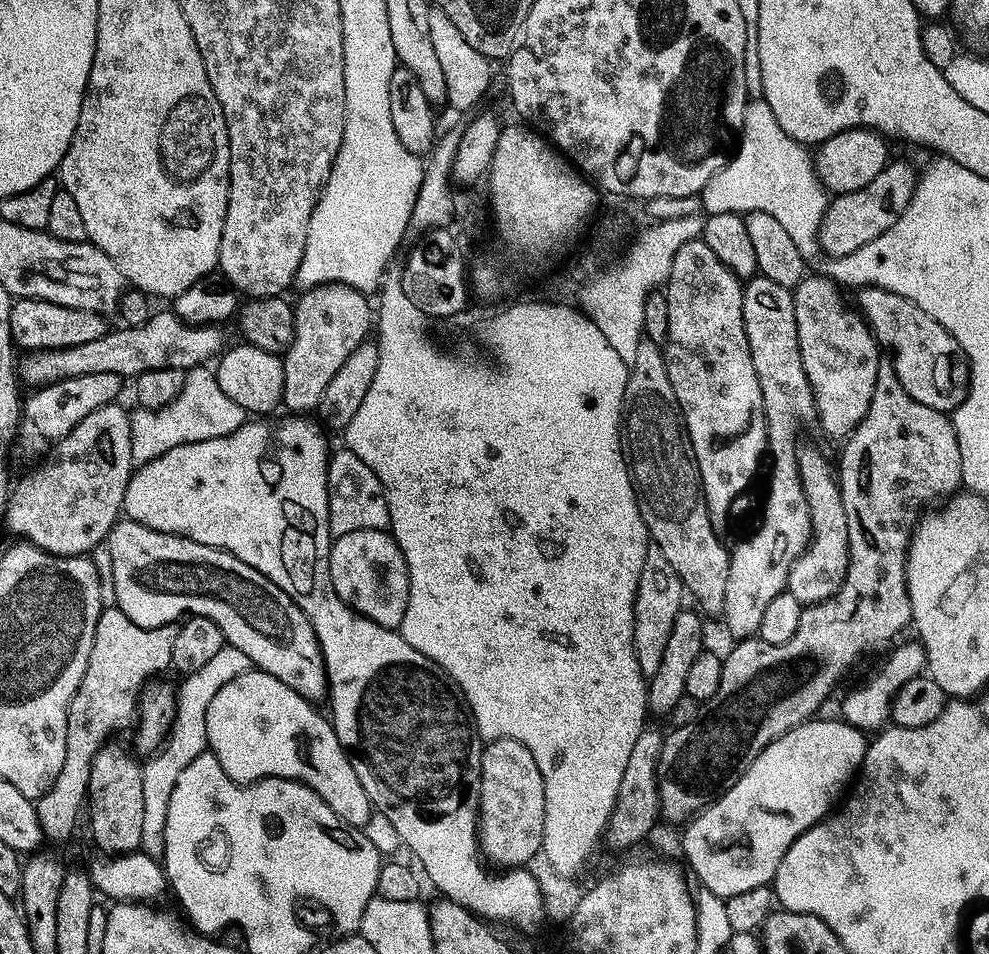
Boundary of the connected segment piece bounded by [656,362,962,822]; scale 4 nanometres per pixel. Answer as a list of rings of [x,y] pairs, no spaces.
[[[881,362],[878,366],[878,378],[874,386],[874,398],[870,398],[870,410],[866,414],[866,418],[862,418],[862,422],[852,431],[852,435],[843,441],[842,447],[844,447],[844,453],[840,456],[838,483],[842,505],[845,507],[846,523],[849,526],[849,566],[848,573],[845,574],[845,580],[836,595],[831,599],[822,601],[820,604],[809,604],[805,607],[802,622],[798,622],[798,630],[794,634],[794,638],[790,638],[790,642],[775,644],[759,638],[744,638],[737,643],[740,645],[729,656],[725,655],[723,657],[721,684],[718,686],[717,693],[701,707],[704,709],[701,710],[700,717],[693,724],[684,724],[681,728],[676,728],[672,733],[667,733],[664,736],[664,745],[660,751],[658,766],[656,767],[656,785],[660,795],[660,815],[665,821],[668,819],[684,822],[703,812],[716,797],[721,796],[752,765],[754,758],[758,758],[758,754],[762,750],[766,750],[766,746],[770,746],[770,742],[782,738],[782,734],[786,734],[799,724],[805,724],[807,720],[813,719],[819,713],[816,711],[823,706],[824,699],[835,690],[836,683],[859,662],[860,655],[863,652],[868,652],[871,648],[876,648],[879,644],[894,639],[904,627],[909,627],[912,624],[912,607],[910,606],[908,578],[906,576],[908,545],[912,542],[912,534],[915,532],[917,523],[925,509],[943,501],[945,498],[951,497],[961,487],[962,454],[958,450],[956,431],[951,419],[945,413],[934,410],[930,406],[922,406],[922,402],[914,402],[914,398],[910,398],[910,394],[906,394],[906,390],[902,390],[895,372],[892,371],[891,363]]]

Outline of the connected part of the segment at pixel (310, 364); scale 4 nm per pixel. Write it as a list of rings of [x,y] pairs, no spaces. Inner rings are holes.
[[[320,284],[317,288],[309,288],[303,293],[300,301],[295,301],[296,322],[294,324],[294,342],[283,353],[284,362],[284,398],[283,407],[292,414],[308,414],[319,409],[320,401],[326,394],[326,386],[330,386],[330,378],[342,370],[346,358],[358,350],[360,344],[369,339],[368,331],[374,328],[374,308],[368,305],[369,297],[365,293],[345,284]]]

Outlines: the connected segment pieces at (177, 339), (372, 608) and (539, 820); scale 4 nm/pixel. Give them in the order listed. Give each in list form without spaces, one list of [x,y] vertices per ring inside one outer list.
[[[156,310],[142,326],[120,326],[117,332],[116,329],[109,330],[94,342],[82,342],[82,346],[28,352],[28,361],[22,364],[22,380],[25,385],[47,386],[60,380],[77,380],[86,374],[118,374],[121,378],[135,378],[146,370],[191,370],[207,365],[221,355],[225,347],[224,330],[215,324],[187,324],[171,310]]]
[[[354,530],[350,534],[335,537],[330,550],[330,582],[334,582],[338,598],[342,598],[344,604],[350,605],[356,611],[356,615],[370,618],[383,628],[399,629],[410,598],[410,582],[406,558],[392,537],[391,531]]]
[[[503,736],[500,740],[485,743],[482,754],[482,774],[480,775],[480,814],[478,817],[478,835],[480,851],[493,865],[505,869],[527,865],[532,855],[544,847],[544,779],[534,762],[534,754],[522,746],[522,742]]]

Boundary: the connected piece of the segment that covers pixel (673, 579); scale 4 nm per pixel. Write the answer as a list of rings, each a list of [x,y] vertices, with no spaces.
[[[655,546],[649,547],[646,562],[642,566],[642,574],[638,578],[638,590],[634,602],[634,626],[632,627],[632,655],[638,658],[638,666],[645,678],[658,674],[658,666],[662,666],[662,654],[666,654],[666,642],[670,642],[670,634],[674,630],[674,618],[682,611],[680,604],[686,600],[684,583],[678,578],[674,566],[666,562],[666,554]]]

